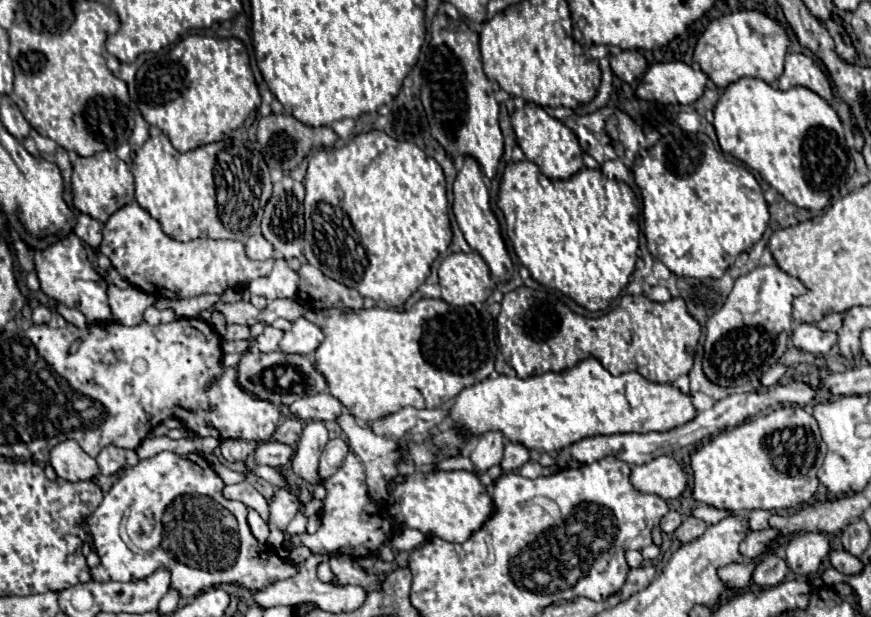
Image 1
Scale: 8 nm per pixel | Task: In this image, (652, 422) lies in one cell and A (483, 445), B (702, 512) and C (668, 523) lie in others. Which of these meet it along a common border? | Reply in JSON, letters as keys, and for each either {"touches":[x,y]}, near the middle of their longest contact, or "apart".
{"A":{"touches":[492,430]},"B":"apart","C":"apart"}

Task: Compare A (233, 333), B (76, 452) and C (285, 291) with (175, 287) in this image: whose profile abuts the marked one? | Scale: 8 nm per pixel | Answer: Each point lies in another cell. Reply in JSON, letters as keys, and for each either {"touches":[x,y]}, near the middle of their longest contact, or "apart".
{"A":"apart","B":"apart","C":{"touches":[262,275]}}

